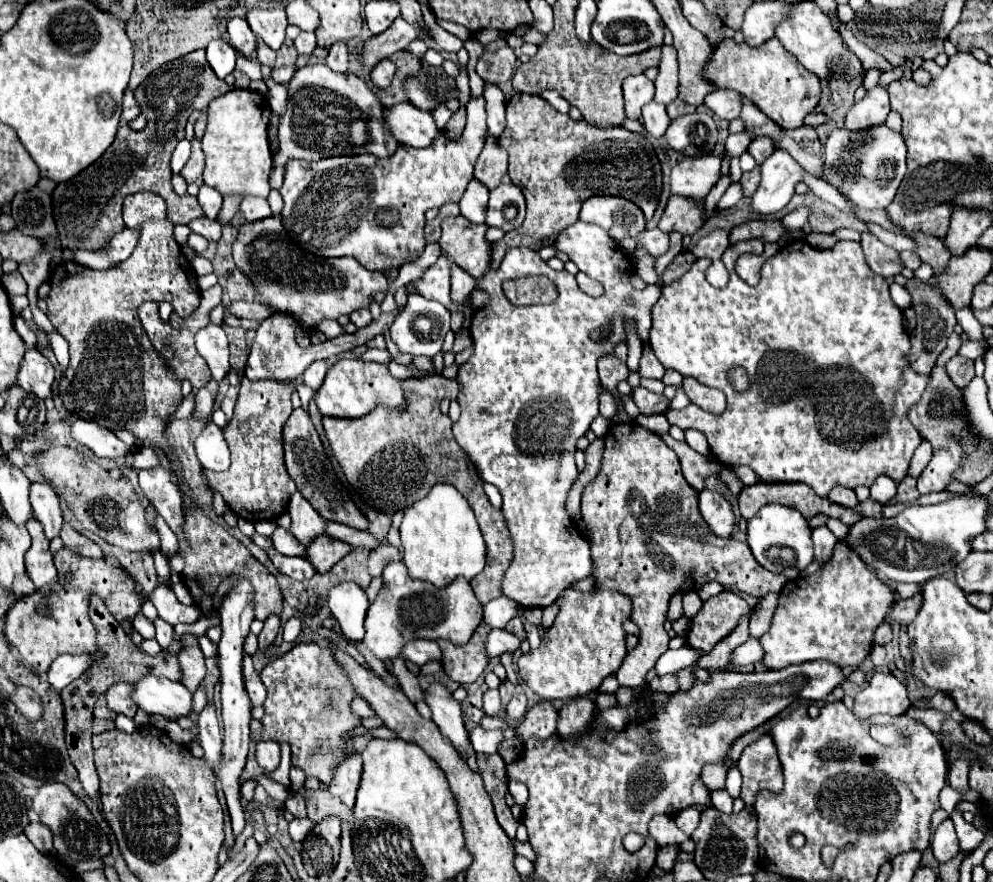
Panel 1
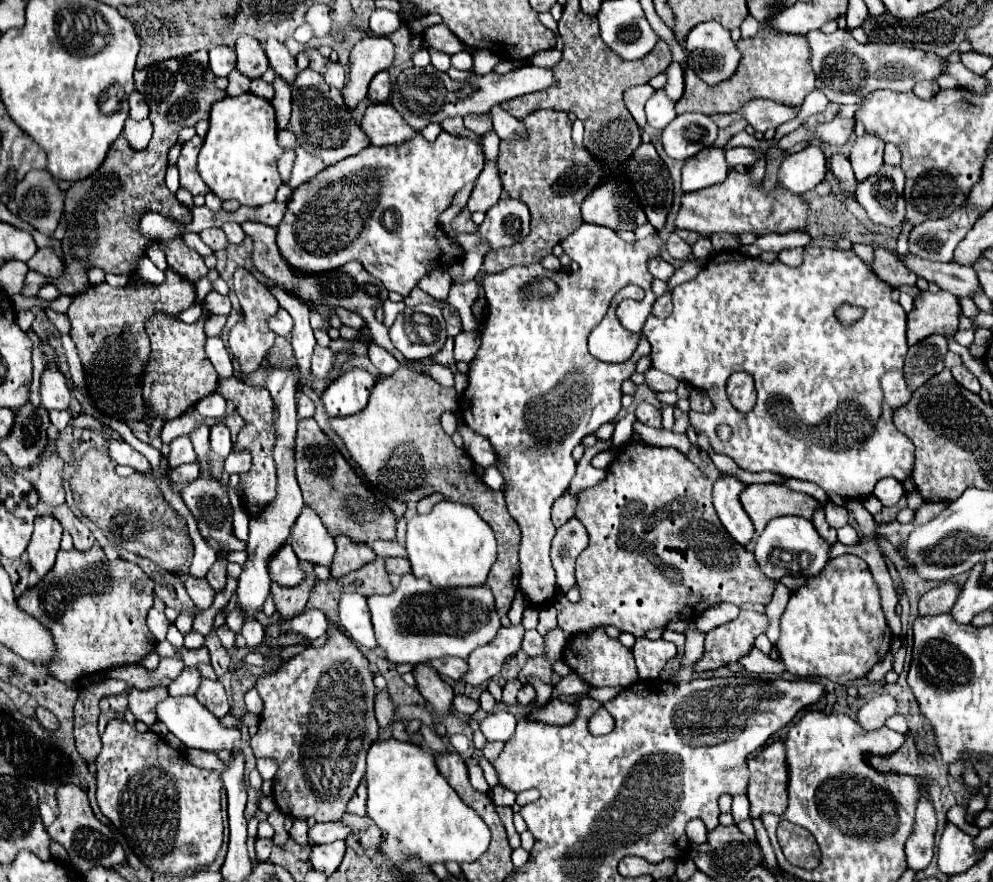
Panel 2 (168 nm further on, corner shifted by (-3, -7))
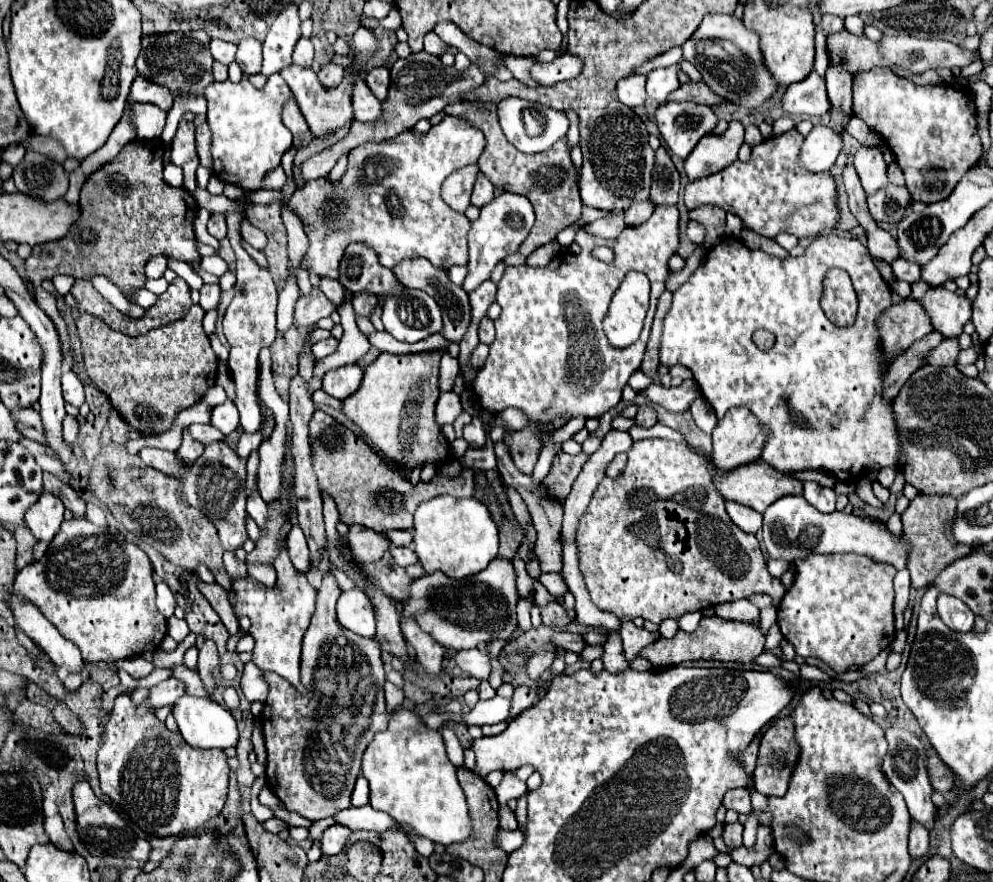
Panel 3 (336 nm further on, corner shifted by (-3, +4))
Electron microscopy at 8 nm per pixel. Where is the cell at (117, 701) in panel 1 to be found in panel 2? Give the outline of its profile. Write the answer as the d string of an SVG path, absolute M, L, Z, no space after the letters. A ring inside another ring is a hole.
M152 688L146 692L130 690L128 694L128 706L136 720L142 720L146 726L152 726L156 718L156 704L158 700L164 700L168 696L168 688Z

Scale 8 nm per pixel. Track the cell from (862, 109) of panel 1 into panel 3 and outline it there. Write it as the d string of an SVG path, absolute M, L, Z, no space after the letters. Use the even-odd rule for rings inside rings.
M860 147L854 153L854 167L862 179L864 191L876 193L882 185L886 185L886 163L882 153L876 147Z

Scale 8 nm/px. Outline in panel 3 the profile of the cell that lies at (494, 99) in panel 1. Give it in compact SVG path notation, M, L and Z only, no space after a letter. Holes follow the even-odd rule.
M510 97L498 103L498 119L500 119L500 127L504 135L508 137L508 141L522 153L546 151L568 131L568 119L562 111L554 111L550 107L544 107L532 101L524 101L524 99L516 99L516 97Z

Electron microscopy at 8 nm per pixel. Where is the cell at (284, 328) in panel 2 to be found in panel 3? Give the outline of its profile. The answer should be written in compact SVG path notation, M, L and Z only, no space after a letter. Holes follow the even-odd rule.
M312 289L310 295L302 295L298 299L294 309L294 325L310 327L322 317L330 317L332 311L336 311L336 307L326 299L326 295L320 289Z

